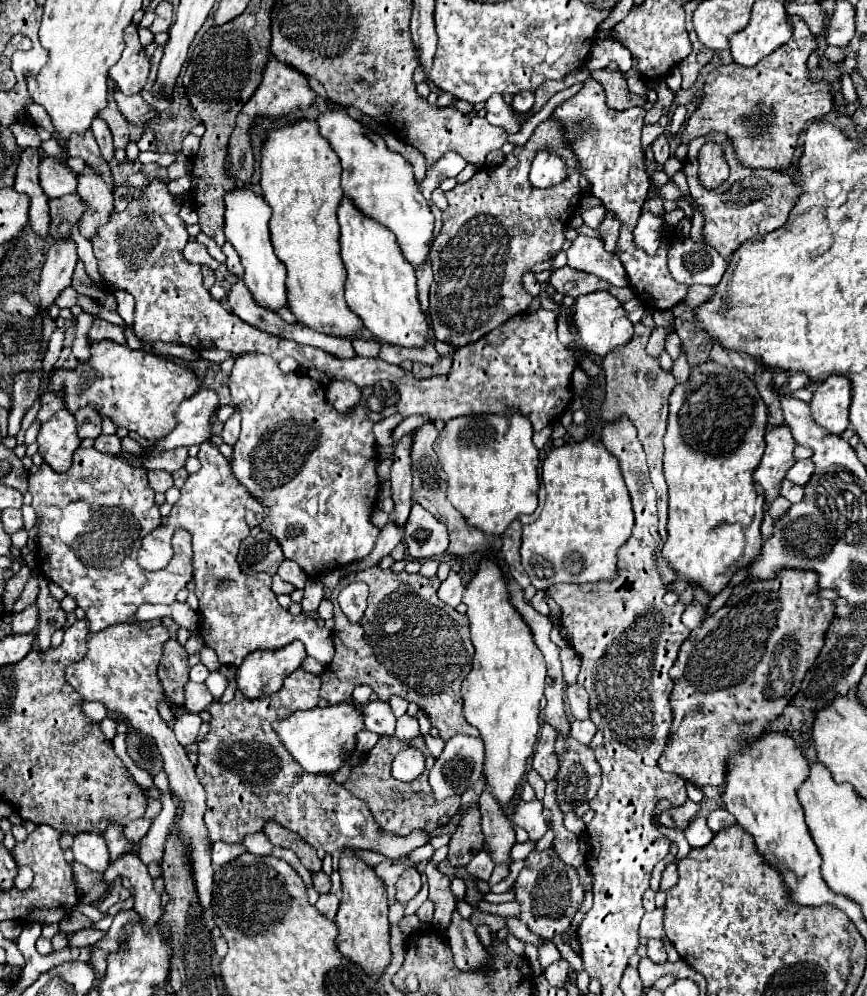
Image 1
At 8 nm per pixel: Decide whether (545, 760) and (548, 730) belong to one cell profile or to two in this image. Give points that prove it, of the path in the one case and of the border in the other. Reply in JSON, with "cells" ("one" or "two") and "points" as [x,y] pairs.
{"cells":"one","points":[[550,745]]}

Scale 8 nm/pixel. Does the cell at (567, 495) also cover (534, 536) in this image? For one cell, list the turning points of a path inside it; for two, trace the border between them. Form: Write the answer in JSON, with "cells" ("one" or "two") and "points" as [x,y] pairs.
{"cells":"one","points":[[552,513]]}

